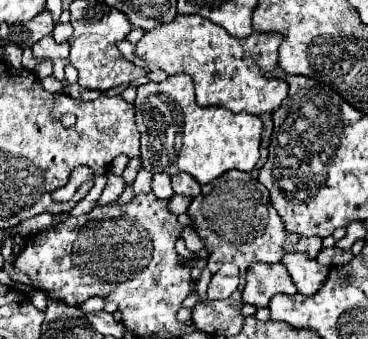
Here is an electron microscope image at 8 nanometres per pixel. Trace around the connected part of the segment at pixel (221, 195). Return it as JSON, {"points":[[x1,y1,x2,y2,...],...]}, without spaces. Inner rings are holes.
{"points":[[227,171,219,179,203,185,201,193,193,199,189,207,189,217,195,219,197,235,205,239,205,249,211,251,207,268,216,273,225,261,235,261,248,266,253,261,279,263,283,253,305,253,307,257,317,257,321,247,321,237,297,237,285,233,285,225,269,201,269,191,251,173]]}

